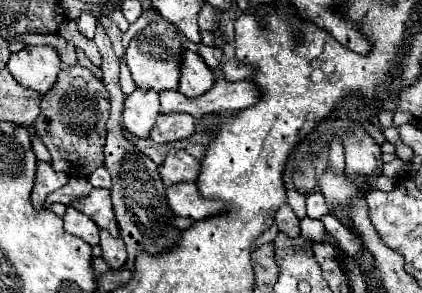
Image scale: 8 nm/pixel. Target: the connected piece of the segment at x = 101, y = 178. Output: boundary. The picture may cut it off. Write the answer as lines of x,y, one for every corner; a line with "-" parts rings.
104,166
96,168
96,170
90,174
88,180
90,180
90,184
92,184
94,188
110,188
110,186
112,186
110,174
108,174
108,170
106,170

